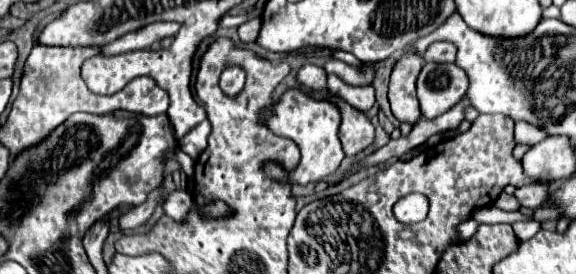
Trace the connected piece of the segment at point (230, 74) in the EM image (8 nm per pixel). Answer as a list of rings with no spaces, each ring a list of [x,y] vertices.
[[[226,68],[220,76],[220,84],[222,84],[222,90],[224,94],[228,96],[238,96],[244,88],[244,70],[242,68]]]

